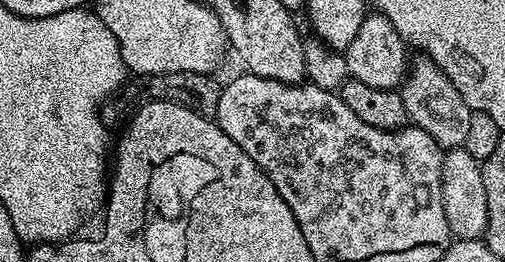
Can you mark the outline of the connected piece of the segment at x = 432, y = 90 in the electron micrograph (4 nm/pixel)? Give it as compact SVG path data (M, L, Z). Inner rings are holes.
M426 54L416 57L416 60L414 57L410 61L401 85L408 121L414 127L425 130L425 134L429 134L429 138L433 138L433 142L437 142L440 148L462 148L469 135L469 118L473 114L470 106L465 102L465 98L461 98L457 86L453 86L451 79Z

